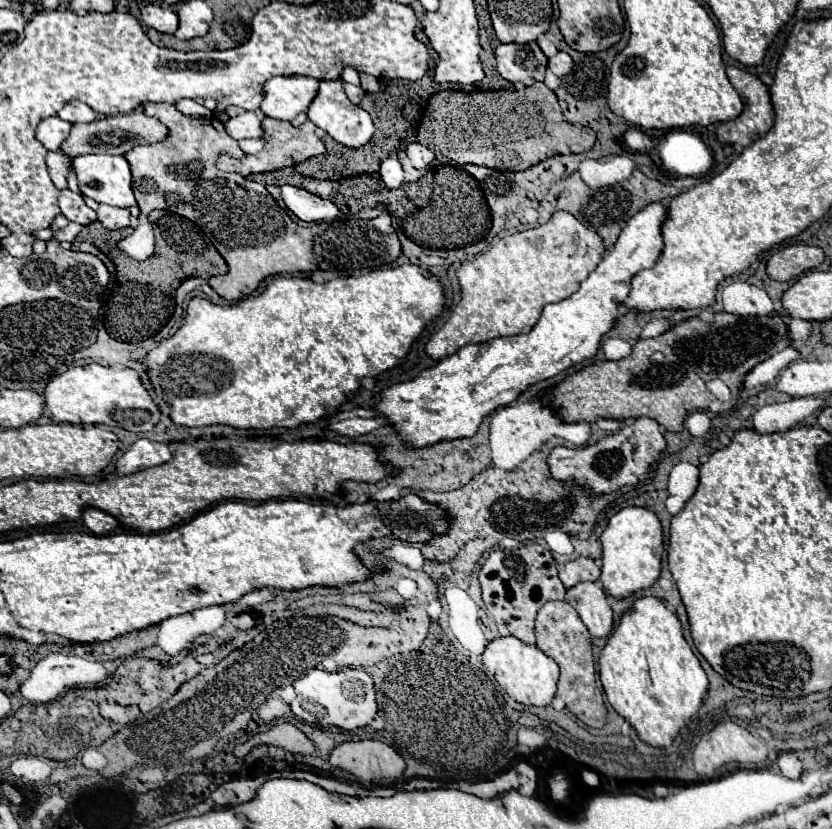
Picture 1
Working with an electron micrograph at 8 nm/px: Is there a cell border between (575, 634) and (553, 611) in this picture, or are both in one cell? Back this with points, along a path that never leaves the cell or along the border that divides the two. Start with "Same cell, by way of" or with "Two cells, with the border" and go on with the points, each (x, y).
Same cell, by way of (570, 616)

